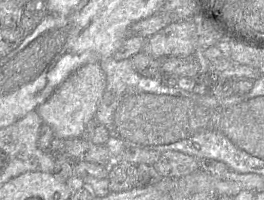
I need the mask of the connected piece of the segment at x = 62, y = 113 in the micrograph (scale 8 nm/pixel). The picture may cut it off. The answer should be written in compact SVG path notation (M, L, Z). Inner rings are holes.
M99 62L87 63L74 71L35 110L44 124L51 127L56 137L62 139L80 137L86 125L94 118L97 105L106 87L106 75Z

